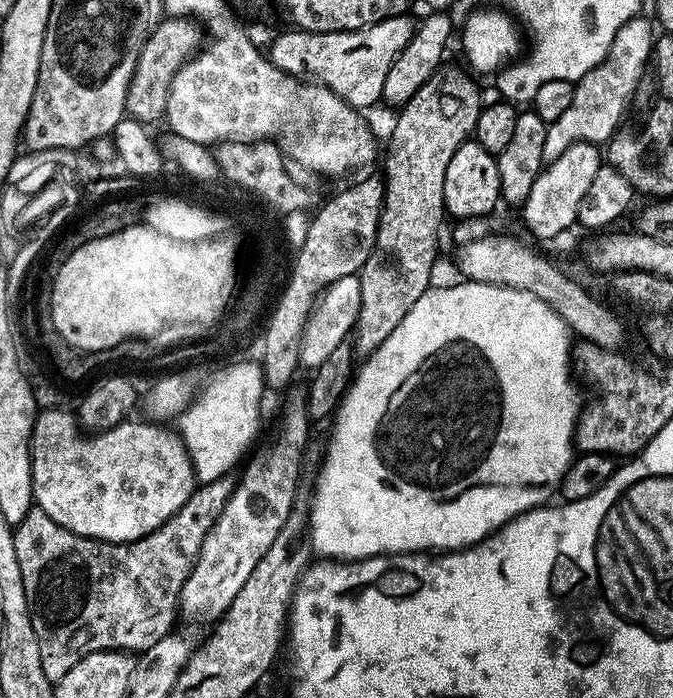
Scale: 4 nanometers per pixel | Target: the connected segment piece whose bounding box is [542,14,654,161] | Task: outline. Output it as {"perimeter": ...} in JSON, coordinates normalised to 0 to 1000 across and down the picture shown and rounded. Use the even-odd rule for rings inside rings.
{"perimeter":[[[952,20],[936,26],[918,49],[912,49],[912,60],[906,60],[906,72],[877,106],[854,116],[853,146],[811,186],[811,209],[805,209],[810,231],[829,226],[835,215],[853,209],[859,203],[871,203],[887,209],[902,208],[903,199],[923,182],[921,170],[927,158],[939,143],[945,125],[951,120],[951,107],[960,103],[960,96],[969,83],[972,62],[970,30]]]}

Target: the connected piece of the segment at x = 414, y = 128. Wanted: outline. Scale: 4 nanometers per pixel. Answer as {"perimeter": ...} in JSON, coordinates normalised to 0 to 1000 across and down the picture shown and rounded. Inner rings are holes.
{"perimeter":[[[655,96],[636,115],[636,122],[609,146],[593,156],[588,179],[582,183],[582,196],[577,201],[577,225],[571,229],[571,295],[565,299],[565,322],[559,337],[559,351],[544,370],[532,394],[538,410],[538,438],[529,457],[526,471],[526,504],[530,511],[551,510],[579,479],[585,479],[591,461],[609,450],[609,438],[633,421],[642,401],[642,383],[648,378],[648,354],[654,350],[654,325],[663,317],[660,295],[660,268],[663,266],[663,238],[669,238],[669,226],[675,226],[675,215],[686,209],[707,188],[710,163],[716,153],[713,126],[700,115],[688,96]]]}

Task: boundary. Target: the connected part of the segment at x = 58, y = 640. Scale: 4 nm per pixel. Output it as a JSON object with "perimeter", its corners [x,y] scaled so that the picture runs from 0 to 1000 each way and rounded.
{"perimeter":[[[328,685],[299,692],[279,718],[251,745],[241,748],[241,754],[235,754],[235,759],[195,774],[192,779],[165,779],[110,765],[86,754],[74,736],[52,725],[30,751],[22,752],[21,785],[37,834],[43,880],[62,931],[62,960],[68,960],[71,974],[89,974],[104,954],[135,934],[177,931],[207,937],[257,904],[256,893],[264,888],[267,847],[300,788],[309,761],[345,711],[348,693],[342,689]]]}

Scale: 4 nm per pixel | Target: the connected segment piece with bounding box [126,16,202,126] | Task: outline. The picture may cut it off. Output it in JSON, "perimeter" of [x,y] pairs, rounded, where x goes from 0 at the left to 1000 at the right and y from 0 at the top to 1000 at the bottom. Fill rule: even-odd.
{"perimeter":[[[278,23],[239,27],[217,66],[211,66],[211,77],[205,77],[205,95],[199,95],[199,106],[187,129],[187,160],[195,170],[221,181],[230,179],[230,172],[245,170],[244,159],[253,140],[259,106],[264,106],[264,100],[270,100],[270,95],[299,73],[297,46],[300,52],[299,36]]]}

